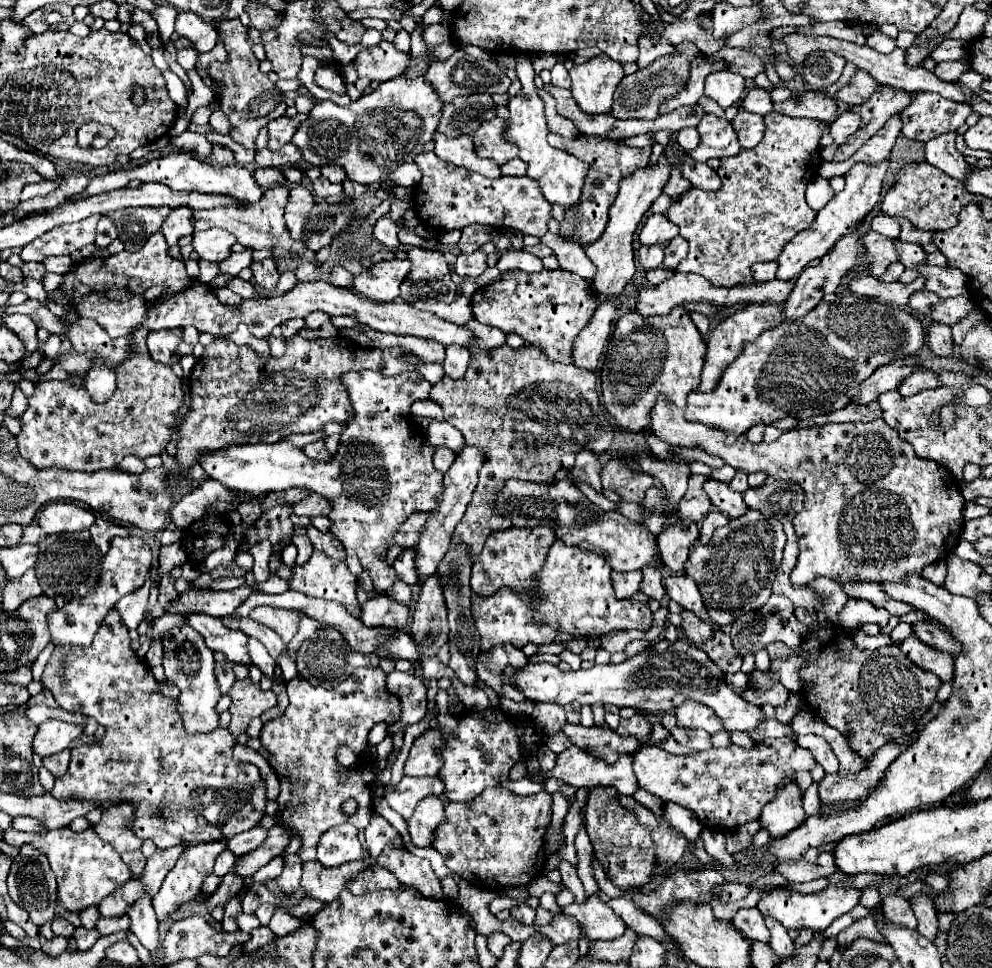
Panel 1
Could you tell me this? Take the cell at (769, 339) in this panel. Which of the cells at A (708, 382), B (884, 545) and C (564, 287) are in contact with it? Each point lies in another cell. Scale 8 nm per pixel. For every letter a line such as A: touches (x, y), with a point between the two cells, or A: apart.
A: touches (736, 357)
B: touches (709, 427)
C: apart

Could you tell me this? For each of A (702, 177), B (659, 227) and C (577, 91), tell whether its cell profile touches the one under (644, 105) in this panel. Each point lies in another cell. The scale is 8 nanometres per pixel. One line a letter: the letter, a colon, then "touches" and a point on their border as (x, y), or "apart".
A: apart
B: apart
C: touches (613, 93)

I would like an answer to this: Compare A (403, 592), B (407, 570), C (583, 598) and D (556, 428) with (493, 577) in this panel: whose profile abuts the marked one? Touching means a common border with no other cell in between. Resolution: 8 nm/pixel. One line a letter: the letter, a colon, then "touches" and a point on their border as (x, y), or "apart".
A: apart
B: apart
C: touches (520, 584)
D: touches (487, 538)

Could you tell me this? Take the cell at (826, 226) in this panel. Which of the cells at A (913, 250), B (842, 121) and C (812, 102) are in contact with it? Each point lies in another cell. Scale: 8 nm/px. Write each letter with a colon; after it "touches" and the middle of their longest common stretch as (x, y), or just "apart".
A: apart
B: apart
C: apart

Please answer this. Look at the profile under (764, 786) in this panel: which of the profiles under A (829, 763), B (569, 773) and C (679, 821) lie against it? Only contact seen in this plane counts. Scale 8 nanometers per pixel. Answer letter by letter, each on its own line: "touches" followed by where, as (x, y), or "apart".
A: touches (807, 750)
B: touches (634, 771)
C: touches (687, 809)

